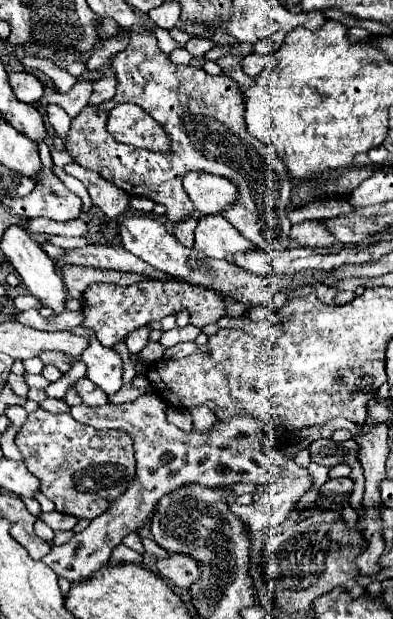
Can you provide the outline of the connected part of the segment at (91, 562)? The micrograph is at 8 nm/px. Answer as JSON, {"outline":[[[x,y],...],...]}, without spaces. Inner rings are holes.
{"outline":[[[143,393],[131,403],[123,405],[77,405],[71,407],[73,419],[91,425],[95,429],[117,429],[125,431],[133,439],[137,477],[133,485],[105,511],[101,517],[93,519],[83,533],[77,533],[69,543],[51,547],[51,551],[41,559],[47,565],[55,565],[55,573],[67,581],[83,581],[97,573],[111,557],[115,545],[119,545],[129,533],[129,529],[141,529],[147,515],[153,511],[157,501],[191,483],[205,487],[231,487],[235,483],[253,483],[257,487],[271,485],[279,475],[279,465],[275,465],[267,453],[259,447],[265,437],[265,425],[257,425],[253,417],[233,417],[233,421],[219,421],[213,433],[183,433],[171,425],[165,417],[161,399],[155,393]]]}

